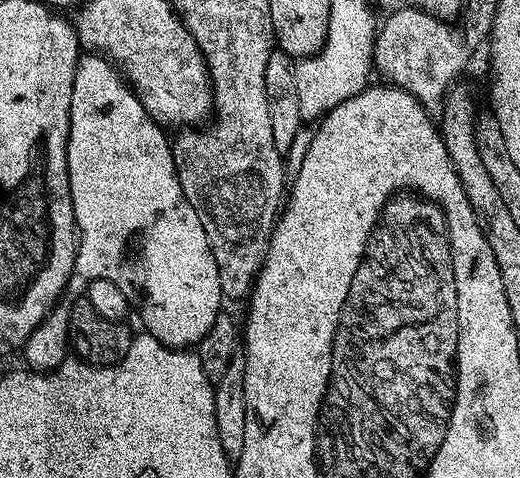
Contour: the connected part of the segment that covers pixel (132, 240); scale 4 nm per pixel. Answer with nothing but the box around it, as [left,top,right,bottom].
[22,52,224,372]

